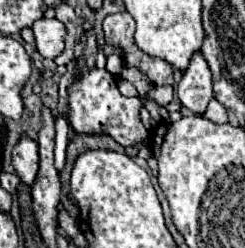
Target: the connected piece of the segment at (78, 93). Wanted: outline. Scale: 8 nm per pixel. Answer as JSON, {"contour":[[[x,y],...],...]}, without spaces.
{"contour":[[[105,68],[89,70],[87,76],[75,80],[69,88],[69,122],[75,132],[105,132],[121,146],[133,146],[143,142],[149,136],[149,130],[139,118],[139,108],[143,106],[141,98],[125,98],[115,84],[115,78]]]}

